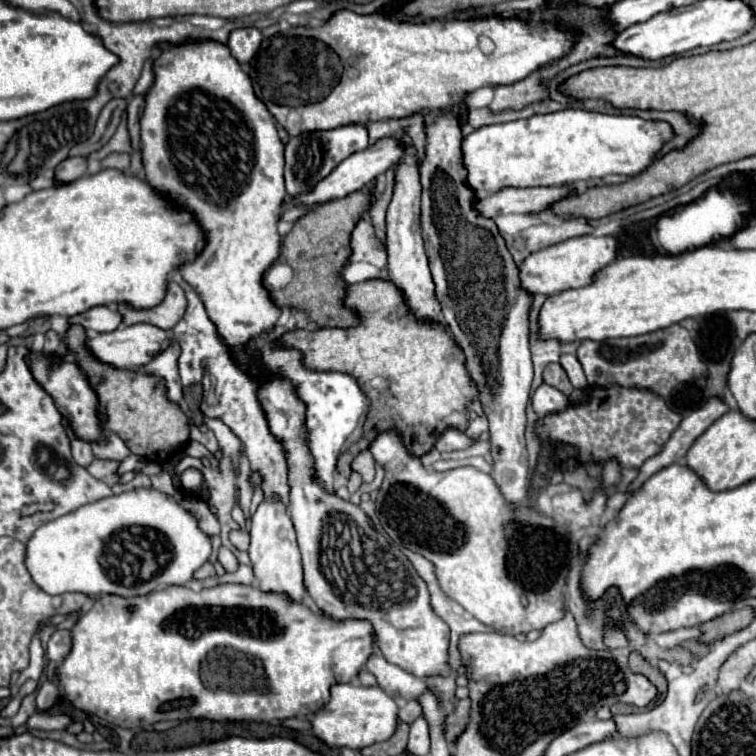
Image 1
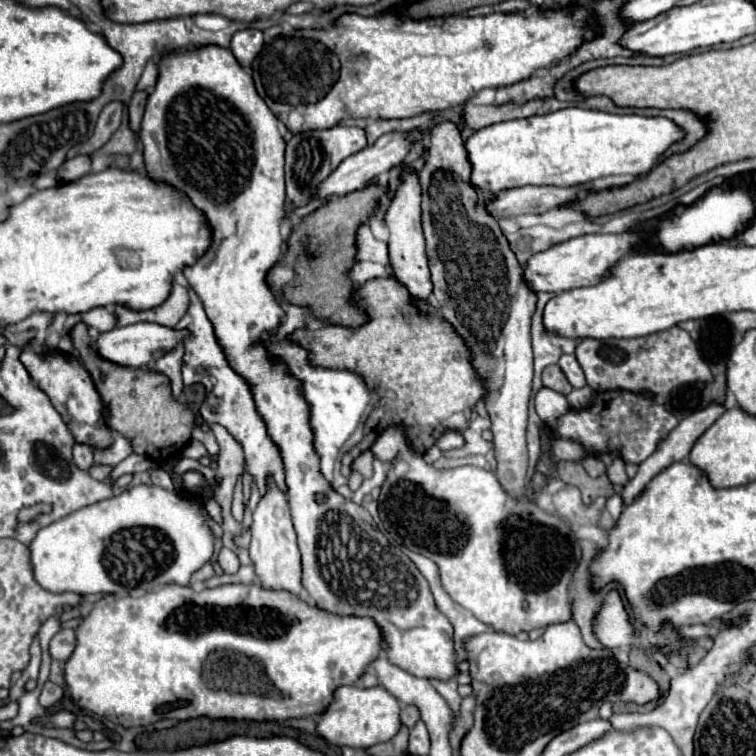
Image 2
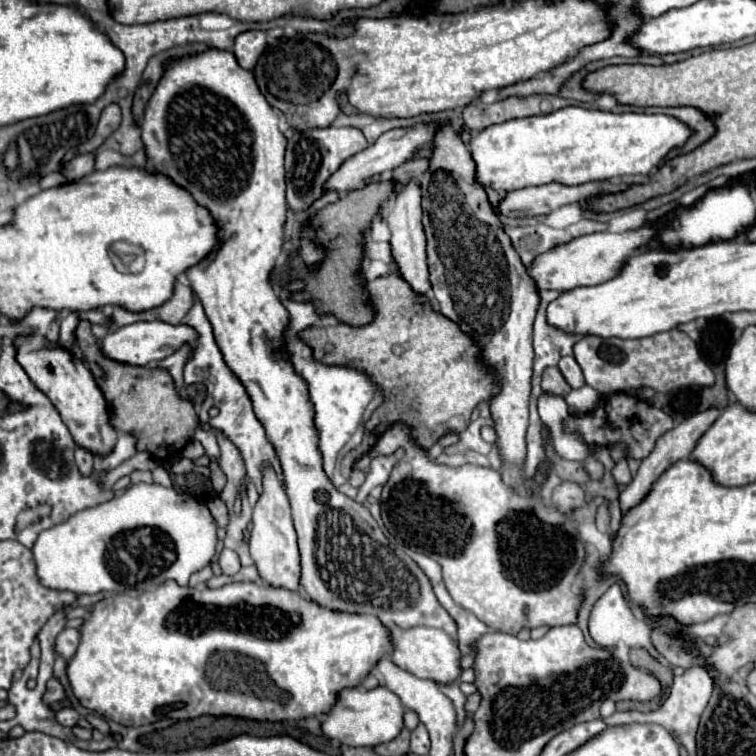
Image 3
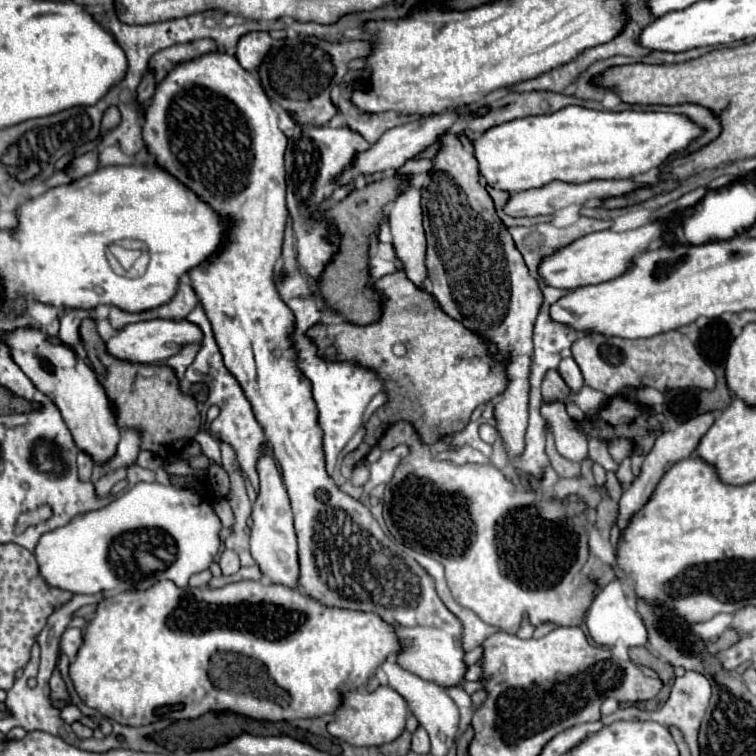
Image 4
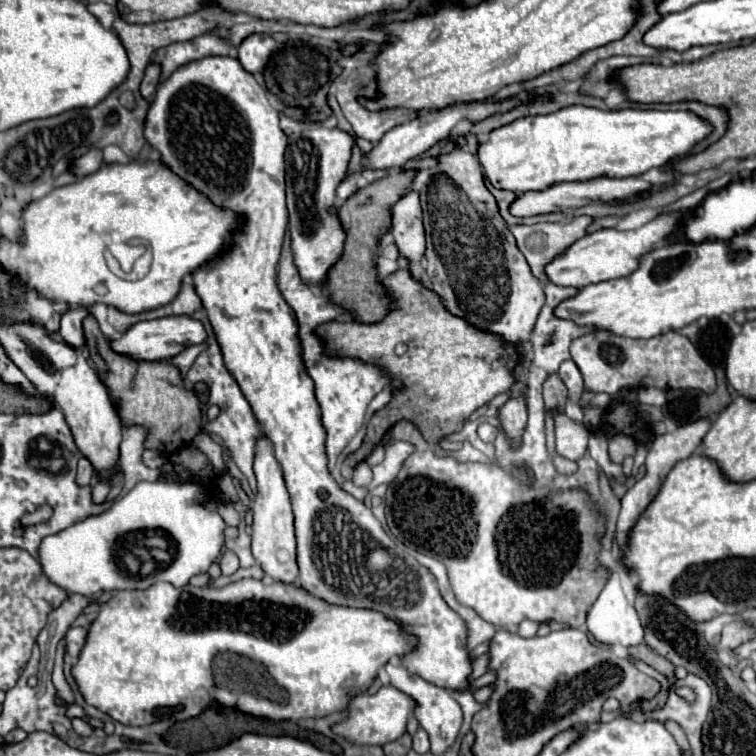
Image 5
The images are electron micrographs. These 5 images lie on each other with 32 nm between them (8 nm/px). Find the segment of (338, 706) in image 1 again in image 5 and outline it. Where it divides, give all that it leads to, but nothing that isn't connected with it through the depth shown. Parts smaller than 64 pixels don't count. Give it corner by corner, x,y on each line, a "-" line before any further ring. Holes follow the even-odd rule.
382,686
380,692
376,692
374,696
366,694
366,692
354,696
348,704
344,720
340,720
332,730
354,744
382,746
382,744
394,742
396,738
400,738
406,732
406,722
408,722
408,716
414,712
414,708
416,708
414,698
410,698
408,694
402,694
394,686

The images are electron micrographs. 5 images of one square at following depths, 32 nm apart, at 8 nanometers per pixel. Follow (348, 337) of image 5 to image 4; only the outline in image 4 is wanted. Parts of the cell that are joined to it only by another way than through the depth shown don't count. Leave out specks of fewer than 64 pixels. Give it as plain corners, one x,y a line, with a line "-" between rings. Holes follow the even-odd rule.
396,270
374,282
376,290
384,296
382,320
358,326
358,324
330,324
316,326
310,336
318,344
318,354
326,360
354,360
360,366
372,368
384,378
388,402
372,414
366,424
364,442
350,452
342,462
342,474
350,478
352,468
362,462
368,452
378,444
380,436
398,420
410,422
426,444
438,442
442,436
454,432
454,422
466,424
470,414
484,402
502,394
508,386
506,360
498,362
490,352
490,340
480,338
472,330
466,330
462,322
454,322
448,314
442,314
434,296
414,286
406,278
404,270
-
402,342
406,346
404,356
396,356
392,348

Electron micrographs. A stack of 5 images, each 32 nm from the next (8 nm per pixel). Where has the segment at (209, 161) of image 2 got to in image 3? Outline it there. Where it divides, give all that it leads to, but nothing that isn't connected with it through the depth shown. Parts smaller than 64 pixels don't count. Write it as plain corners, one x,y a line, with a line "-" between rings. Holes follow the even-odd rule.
210,48
202,54
196,54
194,58
182,58
178,62
172,62
170,68
166,68
162,80
158,82
148,106
146,106
146,112
144,112
144,120
142,120
142,142
146,146
146,156
148,160
152,162
152,170
156,172
162,172
166,174
168,178
172,178
178,186
182,186
184,190
188,190
198,204
206,206
212,216
216,218
216,224
218,224
218,244
216,248
202,260
198,262
196,266
188,268
186,270
186,276
190,280
190,286
194,290
194,294
198,296
198,300
202,302
204,310
206,310
206,316
214,328
214,336
216,336
216,342
218,342
218,348
222,350
222,356
224,356
224,362
226,366
238,376
238,380
244,384
250,400
252,400
252,406
254,406
254,414
256,418
262,422
264,430
266,430
266,438
268,442
274,446
276,450
276,456
280,460
280,466
282,466
282,472
284,472
284,486
286,486
286,494
290,498
290,506
292,506
292,518
294,518
294,528
296,528
296,534
298,534
298,548
300,548
300,564
302,564
302,576
300,576
300,586
308,592
308,596
318,602
320,606
326,606
330,610
344,610
344,612
356,612
356,614
374,614
380,618
380,622
390,630
392,634
392,640
394,640
394,652
392,652
392,660
394,664
398,664
400,668
408,670
410,674
418,676
418,678
426,678
426,680
434,680
438,684
450,684
450,682
456,682
462,674
462,666
460,666
460,648
458,648
458,626
456,622
452,620
452,616
440,606
434,590
432,590
432,584
428,580
428,576
418,568
418,564
408,556
404,554
402,550
398,550
380,530
380,526
376,524
376,520
372,518
370,510
340,494
336,490
336,486
332,484
332,480
324,474
324,468
322,468
322,454
320,454
320,448
318,448
318,428
314,426
314,404
310,402
310,396
308,396
308,386
306,386
306,380
302,376
296,374
294,366
290,364
288,360
288,354
282,350
284,348
284,330
288,328
290,324
290,314
288,310
284,308
284,304
280,302
280,298
276,296
276,290
272,286
272,270
276,266
276,260
282,252
282,242
284,242
284,222
286,222
286,216
288,216
288,208
286,208
286,184
284,184
284,150
286,150
286,138
284,134
278,130
278,114
276,110
266,102
264,94
258,90
258,84
254,80
254,74
244,70
232,52
226,52
226,50
216,50
216,48
-
366,552
374,552
372,558
366,560

